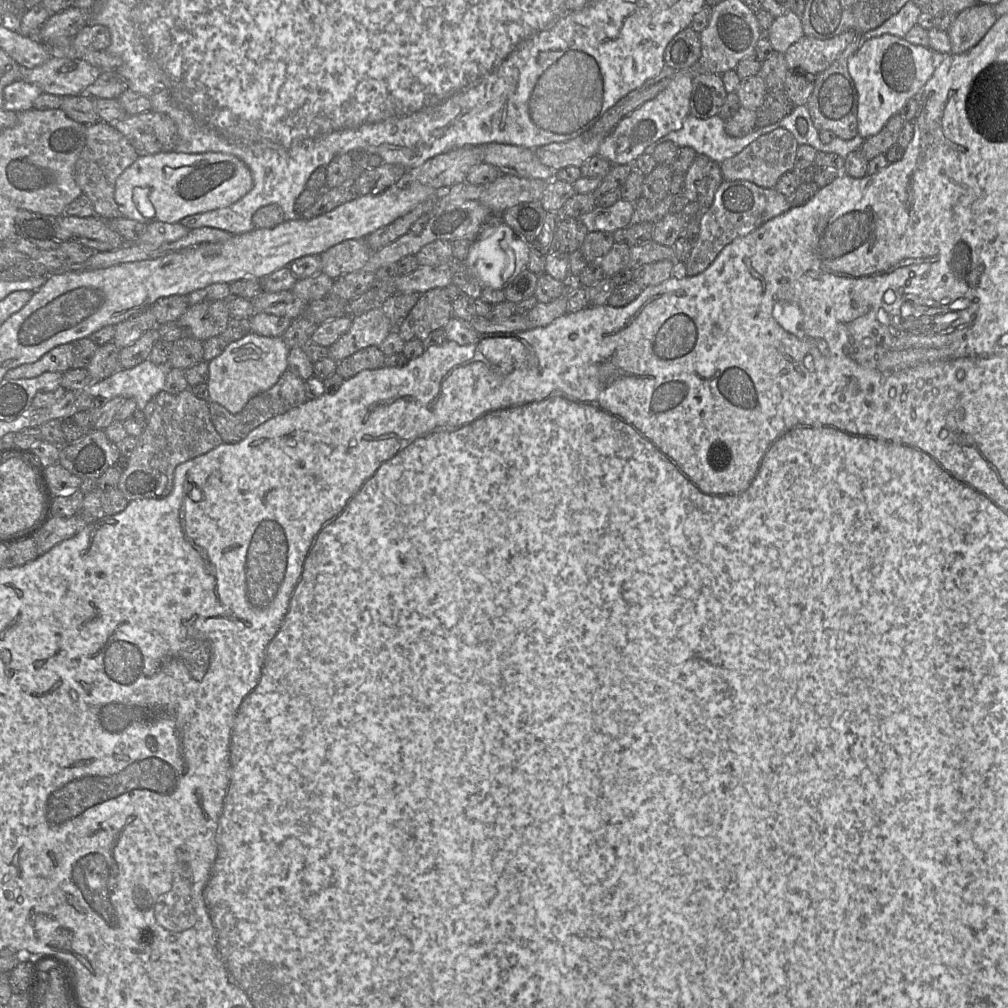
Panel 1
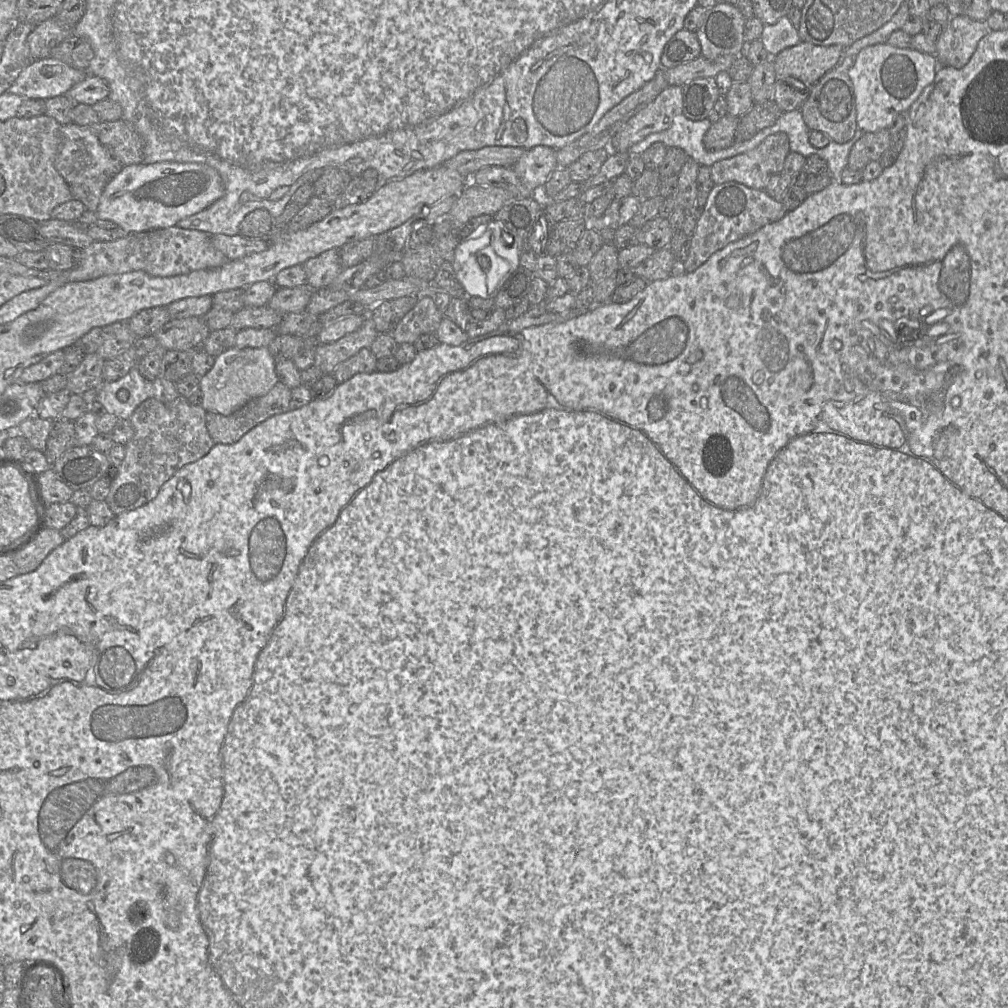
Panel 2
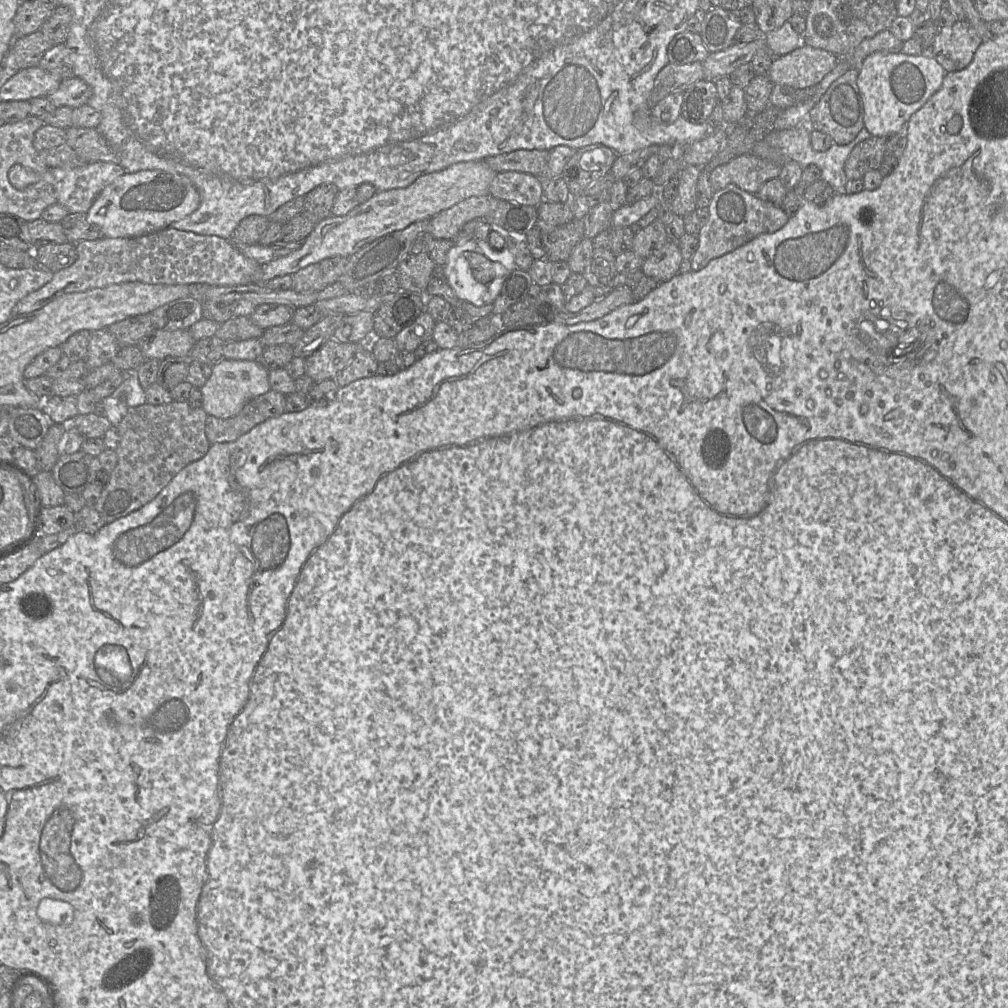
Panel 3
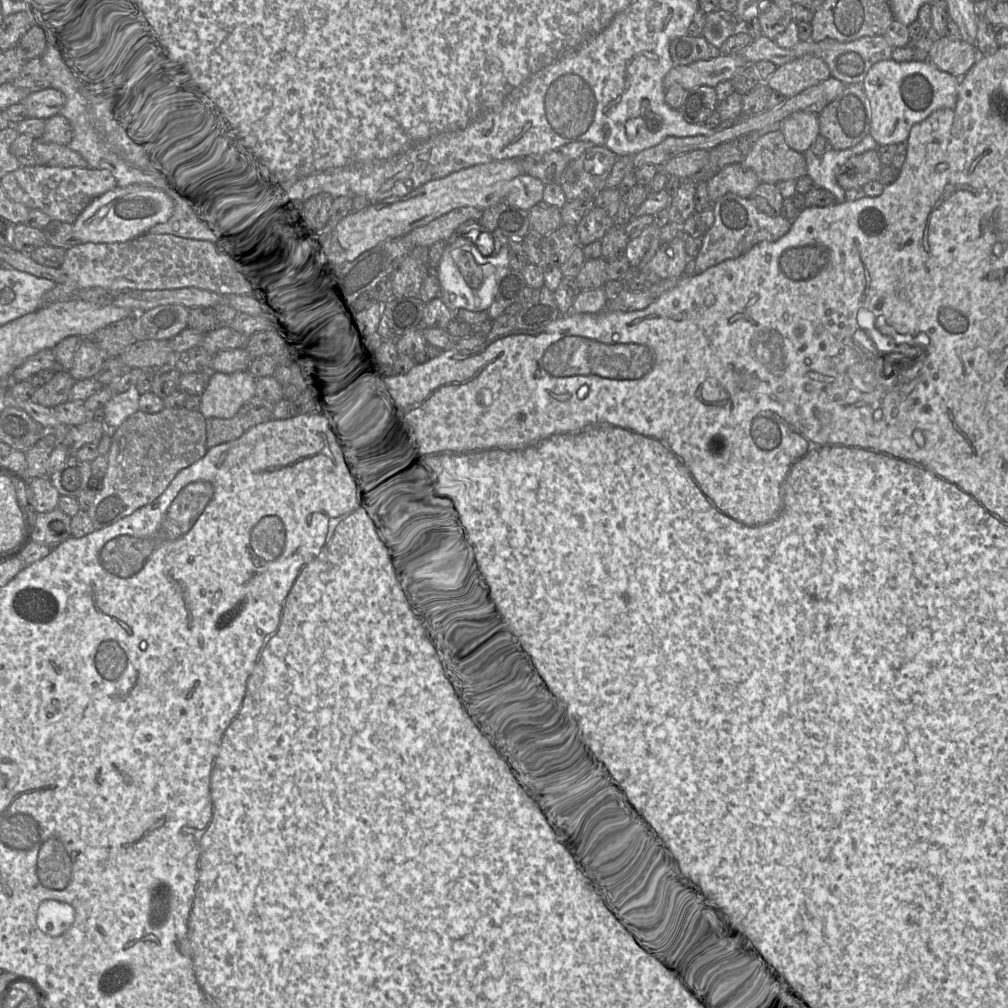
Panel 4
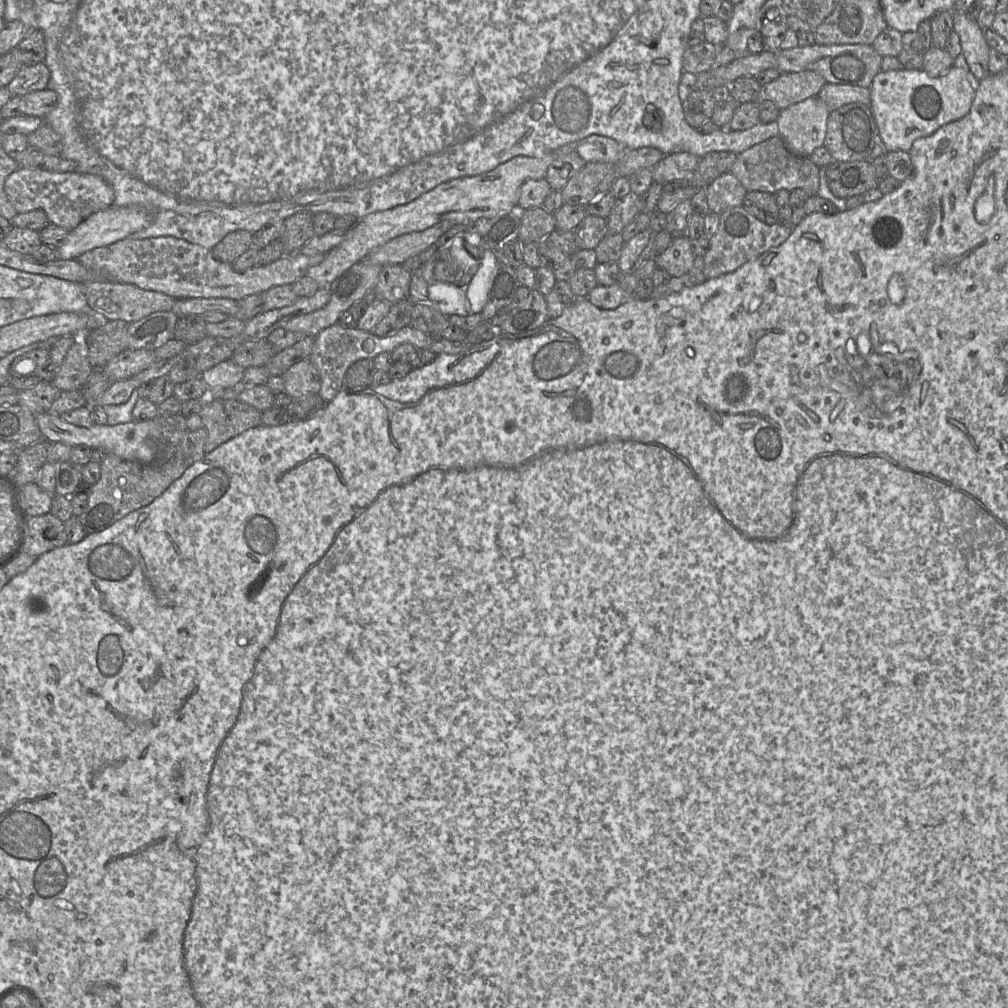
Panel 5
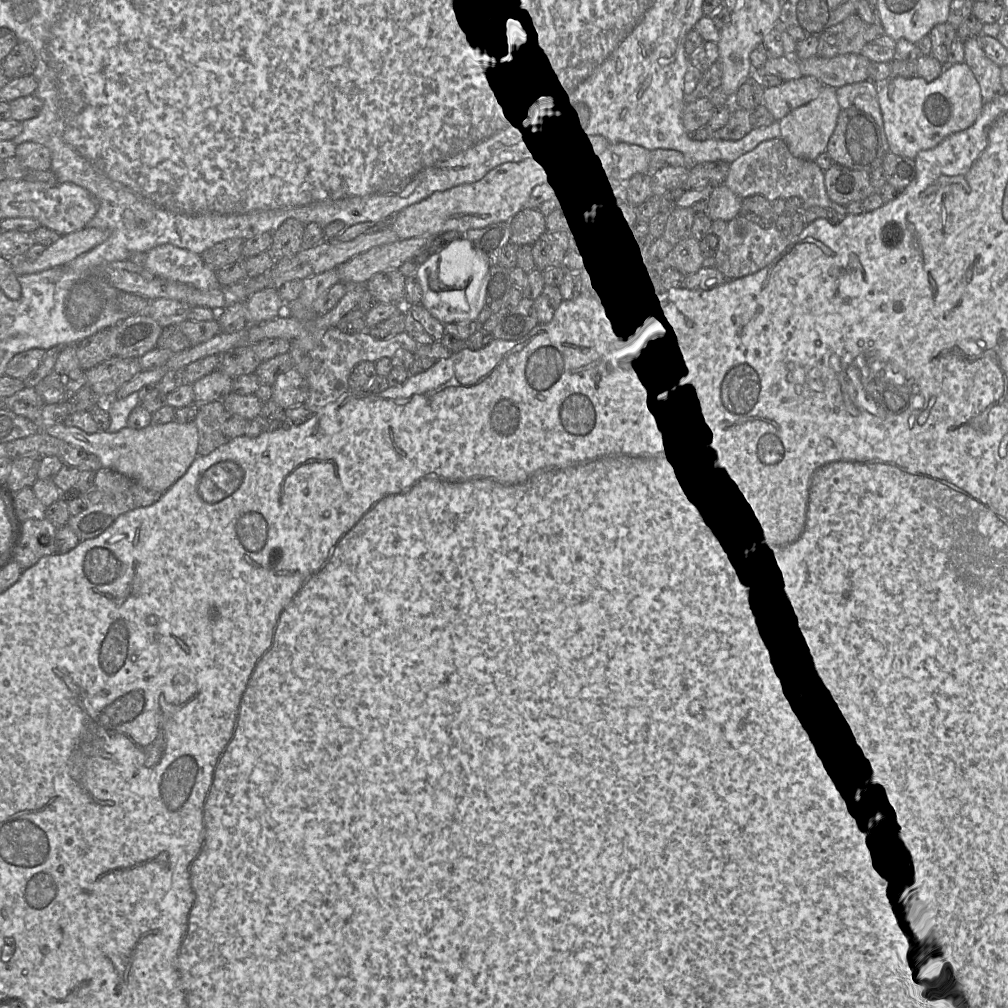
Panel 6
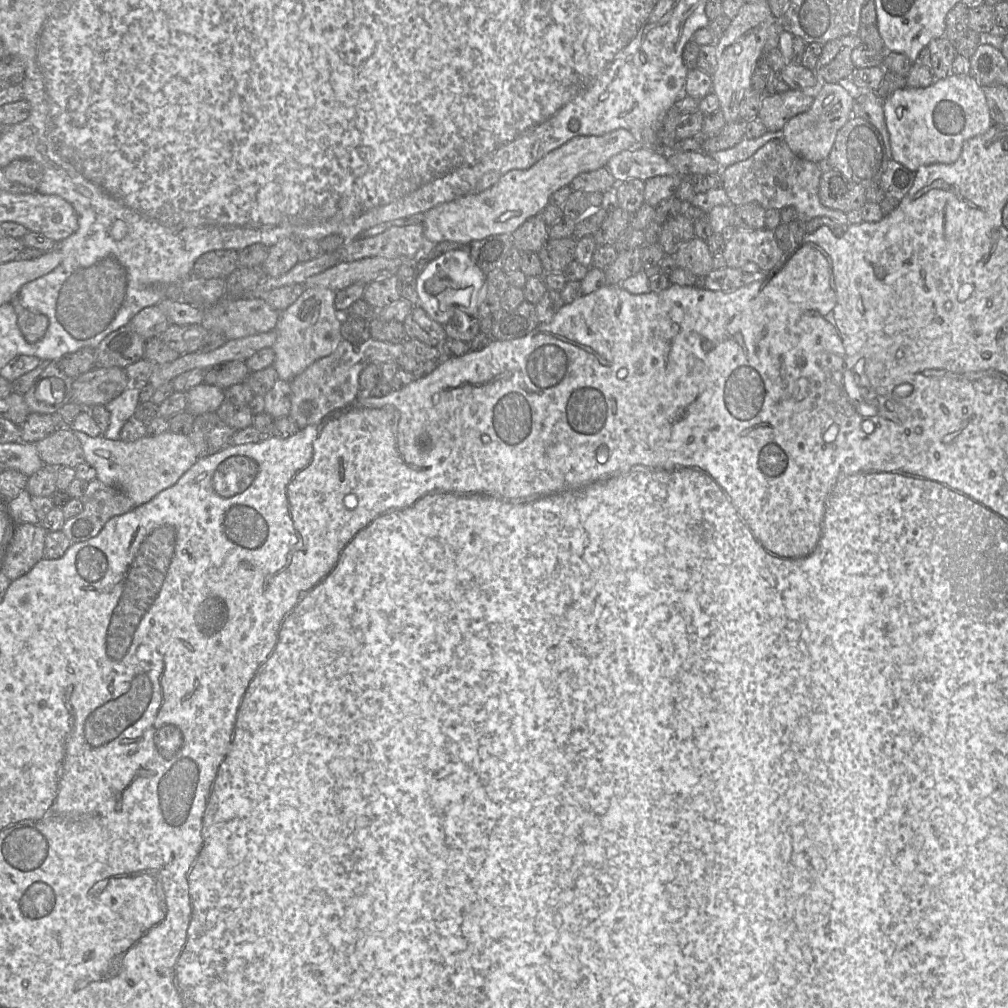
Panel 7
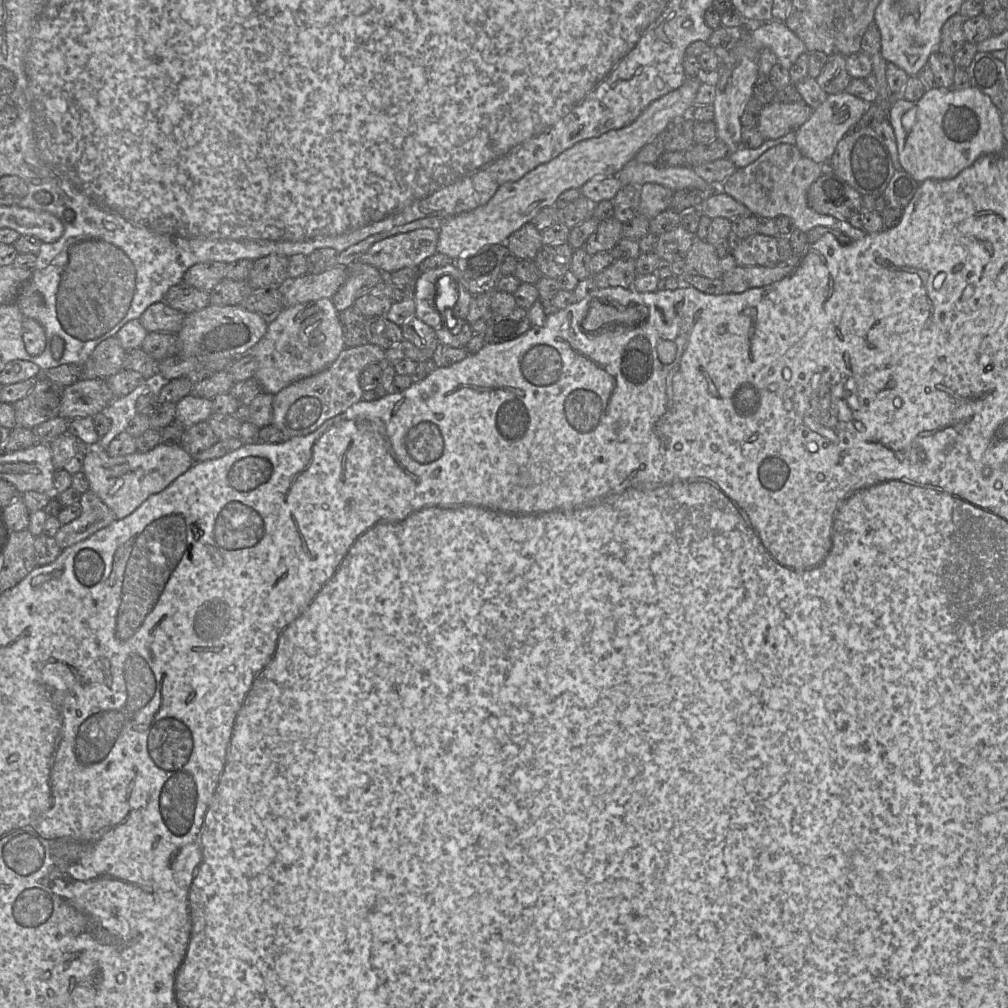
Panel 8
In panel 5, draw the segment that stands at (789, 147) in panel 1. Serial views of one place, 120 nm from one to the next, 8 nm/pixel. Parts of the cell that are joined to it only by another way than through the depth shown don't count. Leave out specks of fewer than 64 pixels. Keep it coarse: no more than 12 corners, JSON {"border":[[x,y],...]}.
{"border":[[731,172],[705,192],[710,211],[720,215],[741,206],[747,190]]}

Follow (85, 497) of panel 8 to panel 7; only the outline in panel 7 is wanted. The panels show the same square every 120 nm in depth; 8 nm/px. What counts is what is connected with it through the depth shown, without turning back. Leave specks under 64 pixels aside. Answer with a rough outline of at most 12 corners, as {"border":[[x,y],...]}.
{"border":[[97,478],[83,510],[61,529],[71,544],[95,537],[111,518],[136,507]]}

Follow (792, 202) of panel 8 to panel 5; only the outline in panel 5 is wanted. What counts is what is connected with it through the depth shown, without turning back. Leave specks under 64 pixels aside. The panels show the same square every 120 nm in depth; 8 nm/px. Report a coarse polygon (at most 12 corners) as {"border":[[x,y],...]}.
{"border":[[778,136],[737,155],[747,191],[817,195],[820,168]]}

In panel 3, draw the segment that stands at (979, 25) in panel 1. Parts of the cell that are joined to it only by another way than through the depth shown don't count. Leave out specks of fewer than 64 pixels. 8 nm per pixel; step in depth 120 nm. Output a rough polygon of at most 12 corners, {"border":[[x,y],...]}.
{"border":[[968,21],[943,27],[929,54],[948,72],[966,68],[983,39]]}

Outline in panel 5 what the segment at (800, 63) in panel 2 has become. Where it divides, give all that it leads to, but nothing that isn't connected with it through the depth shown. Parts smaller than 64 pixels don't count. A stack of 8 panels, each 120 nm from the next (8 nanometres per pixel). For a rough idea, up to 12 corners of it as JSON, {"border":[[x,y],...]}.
{"border":[[814,71],[783,72],[762,86],[762,98],[783,110],[817,96]]}

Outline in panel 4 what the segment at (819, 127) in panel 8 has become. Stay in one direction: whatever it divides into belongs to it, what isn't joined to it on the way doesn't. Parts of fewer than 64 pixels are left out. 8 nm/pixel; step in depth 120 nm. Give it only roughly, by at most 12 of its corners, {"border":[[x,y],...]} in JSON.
{"border":[[795,112],[780,123],[791,149],[804,153],[819,135],[818,115]]}

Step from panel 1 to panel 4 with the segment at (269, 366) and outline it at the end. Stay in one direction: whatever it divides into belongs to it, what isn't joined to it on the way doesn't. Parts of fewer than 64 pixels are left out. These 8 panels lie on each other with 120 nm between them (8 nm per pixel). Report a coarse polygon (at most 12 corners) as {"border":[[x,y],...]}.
{"border":[[248,370],[211,373],[202,393],[206,419],[233,417],[256,396]]}

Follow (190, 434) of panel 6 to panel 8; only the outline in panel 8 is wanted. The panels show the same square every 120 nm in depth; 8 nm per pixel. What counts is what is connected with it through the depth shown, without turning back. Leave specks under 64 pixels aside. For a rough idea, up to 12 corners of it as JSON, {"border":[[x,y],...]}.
{"border":[[181,445],[110,456],[89,447],[82,471],[117,519],[185,473]]}

